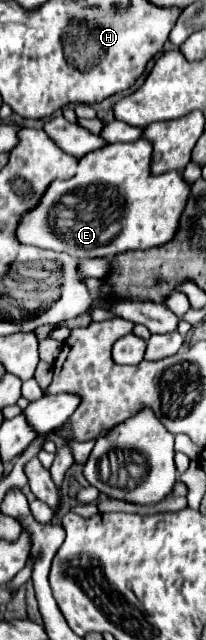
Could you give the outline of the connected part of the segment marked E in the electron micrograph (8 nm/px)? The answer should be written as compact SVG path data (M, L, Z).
M120 120L106 124L100 132L106 146L92 150L84 158L80 158L76 176L72 176L70 180L54 180L48 186L48 192L44 192L44 196L40 198L40 204L36 204L32 212L24 212L24 216L20 216L16 226L16 240L46 250L68 252L76 258L110 258L128 250L148 250L166 244L178 228L178 218L184 210L190 186L182 180L180 172L150 176L152 144L148 140L142 140L140 134L142 128L130 126Z

